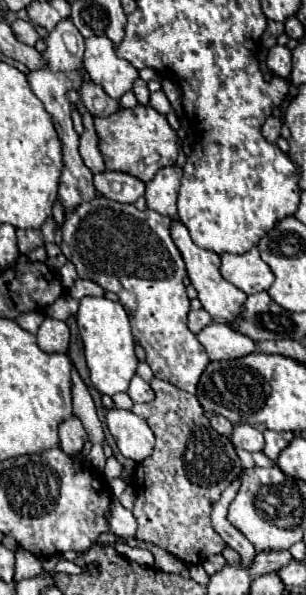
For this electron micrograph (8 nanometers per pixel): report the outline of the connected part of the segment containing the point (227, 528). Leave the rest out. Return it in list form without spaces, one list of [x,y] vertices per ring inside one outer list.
[[[238,478],[236,482],[232,482],[232,484],[222,492],[222,498],[214,504],[214,510],[212,510],[212,526],[214,526],[214,530],[222,536],[222,540],[240,554],[242,564],[244,564],[244,566],[250,566],[250,562],[254,562],[254,554],[256,554],[254,546],[250,544],[250,540],[248,540],[242,532],[238,532],[238,530],[226,520],[228,504],[234,500],[238,488],[240,488],[240,478]]]

